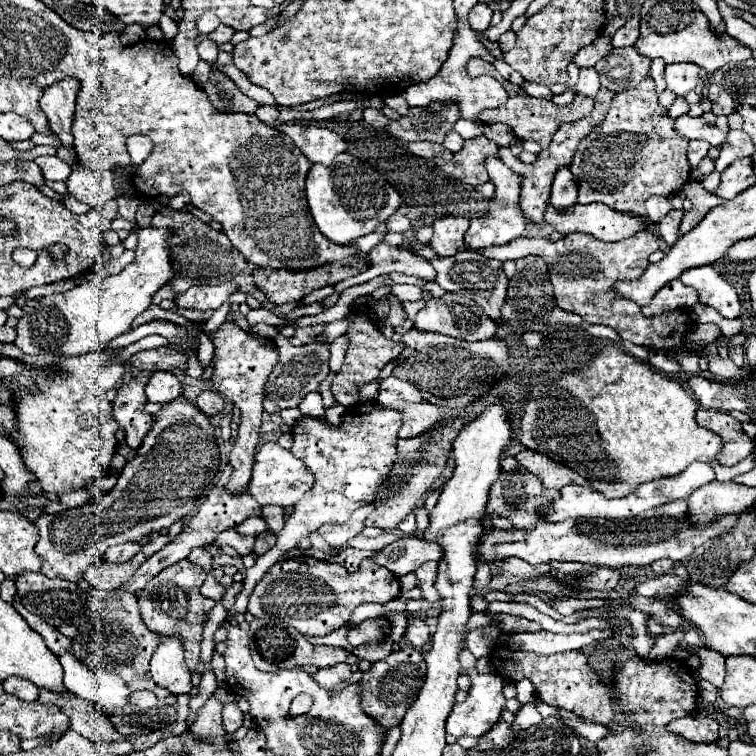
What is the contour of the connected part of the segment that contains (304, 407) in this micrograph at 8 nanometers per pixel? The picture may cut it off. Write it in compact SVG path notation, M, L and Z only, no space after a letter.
M311 392L309 396L305 396L299 404L299 410L303 416L313 416L313 418L323 418L323 404L321 404L321 394L319 392Z

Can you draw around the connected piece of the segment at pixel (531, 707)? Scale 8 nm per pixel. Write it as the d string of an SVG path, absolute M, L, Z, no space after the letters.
M521 704L521 708L515 712L515 720L511 722L511 728L513 728L513 732L515 732L515 736L519 736L521 732L525 732L529 726L535 726L535 724L539 724L543 718L541 718L541 714L537 712L537 708L535 708L535 704Z

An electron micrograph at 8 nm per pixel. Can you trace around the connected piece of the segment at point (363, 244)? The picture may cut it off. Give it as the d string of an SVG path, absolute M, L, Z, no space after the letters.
M373 232L373 234L367 234L367 236L363 236L363 238L359 238L359 240L355 240L353 244L363 252L363 254L369 254L369 250L371 248L375 248L381 240L383 240L383 236L385 234L379 234L379 232Z

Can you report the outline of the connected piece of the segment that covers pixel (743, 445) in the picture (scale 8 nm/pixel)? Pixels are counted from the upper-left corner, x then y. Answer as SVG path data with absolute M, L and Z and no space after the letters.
M699 410L697 424L707 430L713 430L723 438L723 452L719 454L719 462L725 466L735 466L747 454L755 452L755 440L749 438L743 432L743 424L727 412Z

